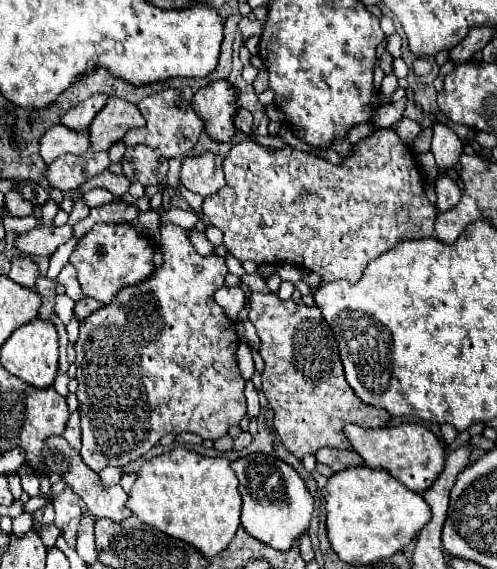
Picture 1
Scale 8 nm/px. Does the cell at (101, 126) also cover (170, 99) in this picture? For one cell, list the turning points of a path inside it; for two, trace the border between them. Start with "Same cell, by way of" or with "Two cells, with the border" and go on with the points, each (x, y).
Two cells, with the border (123, 140), (124, 135), (129, 130), (145, 127), (145, 118), (143, 118), (142, 113), (140, 113), (137, 104)

